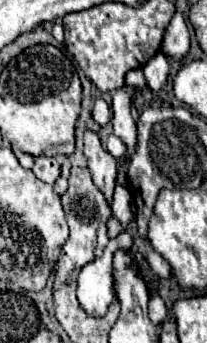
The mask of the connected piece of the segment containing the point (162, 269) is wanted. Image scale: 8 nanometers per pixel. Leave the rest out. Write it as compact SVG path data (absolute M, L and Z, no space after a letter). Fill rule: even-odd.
M148 254L148 264L156 278L168 278L172 274L172 266L158 254Z

